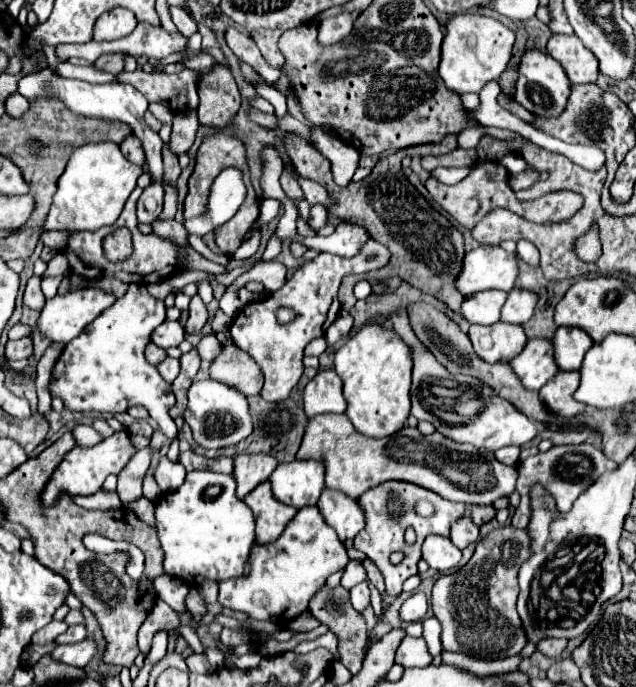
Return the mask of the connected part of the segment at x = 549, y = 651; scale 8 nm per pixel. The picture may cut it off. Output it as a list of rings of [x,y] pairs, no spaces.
[[[544,638],[544,640],[538,642],[538,650],[540,650],[544,656],[556,660],[556,658],[562,656],[566,644],[568,644],[568,640],[564,640],[564,638]]]

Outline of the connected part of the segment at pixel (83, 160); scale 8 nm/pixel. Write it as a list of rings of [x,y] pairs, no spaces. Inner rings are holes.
[[[96,142],[76,148],[68,160],[64,174],[58,180],[52,208],[48,212],[46,230],[98,230],[118,220],[130,192],[136,188],[136,178],[142,174],[140,166],[134,166],[124,158],[118,144]]]

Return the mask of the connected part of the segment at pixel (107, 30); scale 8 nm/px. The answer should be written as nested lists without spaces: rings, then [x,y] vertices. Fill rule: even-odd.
[[[112,8],[108,12],[104,12],[94,26],[94,38],[96,42],[102,40],[118,40],[124,38],[128,34],[132,34],[132,30],[136,28],[136,18],[130,10],[126,8]]]

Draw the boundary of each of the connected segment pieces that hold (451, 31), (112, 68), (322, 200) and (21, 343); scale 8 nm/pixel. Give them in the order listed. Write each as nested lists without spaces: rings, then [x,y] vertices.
[[[456,14],[446,24],[438,74],[456,94],[480,92],[488,80],[500,78],[512,56],[514,32],[502,22],[484,14]]]
[[[104,54],[104,56],[100,56],[100,58],[94,62],[94,68],[96,68],[96,70],[102,70],[102,72],[118,74],[118,72],[124,70],[122,54]]]
[[[294,170],[294,176],[296,176],[296,180],[298,180],[298,186],[300,186],[304,198],[310,205],[322,204],[327,208],[330,204],[334,204],[334,200],[330,198],[328,192],[323,186],[317,182],[308,180],[308,178],[304,178],[304,176],[300,176],[296,170]]]
[[[22,338],[22,340],[8,340],[6,344],[6,356],[10,360],[22,360],[32,356],[32,340]]]

